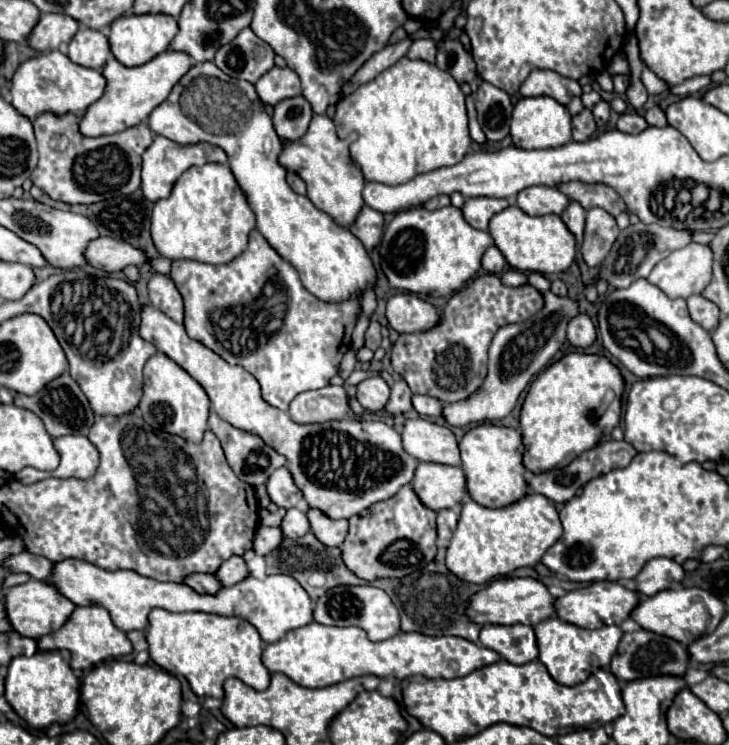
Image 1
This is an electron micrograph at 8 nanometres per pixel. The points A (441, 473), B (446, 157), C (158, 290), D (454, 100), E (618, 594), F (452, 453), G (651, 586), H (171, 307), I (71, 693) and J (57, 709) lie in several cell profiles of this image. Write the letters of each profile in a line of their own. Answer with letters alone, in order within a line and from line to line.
A
B D
C H
E
F
G
I J

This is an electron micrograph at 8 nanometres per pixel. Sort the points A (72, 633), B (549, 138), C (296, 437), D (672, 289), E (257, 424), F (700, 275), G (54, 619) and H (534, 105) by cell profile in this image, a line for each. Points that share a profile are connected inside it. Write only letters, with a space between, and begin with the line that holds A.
A
B H
C E
D F
G

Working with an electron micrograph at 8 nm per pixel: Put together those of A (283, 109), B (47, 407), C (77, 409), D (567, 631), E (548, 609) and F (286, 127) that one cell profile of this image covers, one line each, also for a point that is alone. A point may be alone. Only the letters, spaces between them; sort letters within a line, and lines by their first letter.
A F
B C
D
E

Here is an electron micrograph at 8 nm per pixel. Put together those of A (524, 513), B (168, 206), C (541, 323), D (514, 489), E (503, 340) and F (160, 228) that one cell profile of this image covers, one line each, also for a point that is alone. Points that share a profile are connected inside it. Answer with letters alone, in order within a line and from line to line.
A
B F
C E
D

